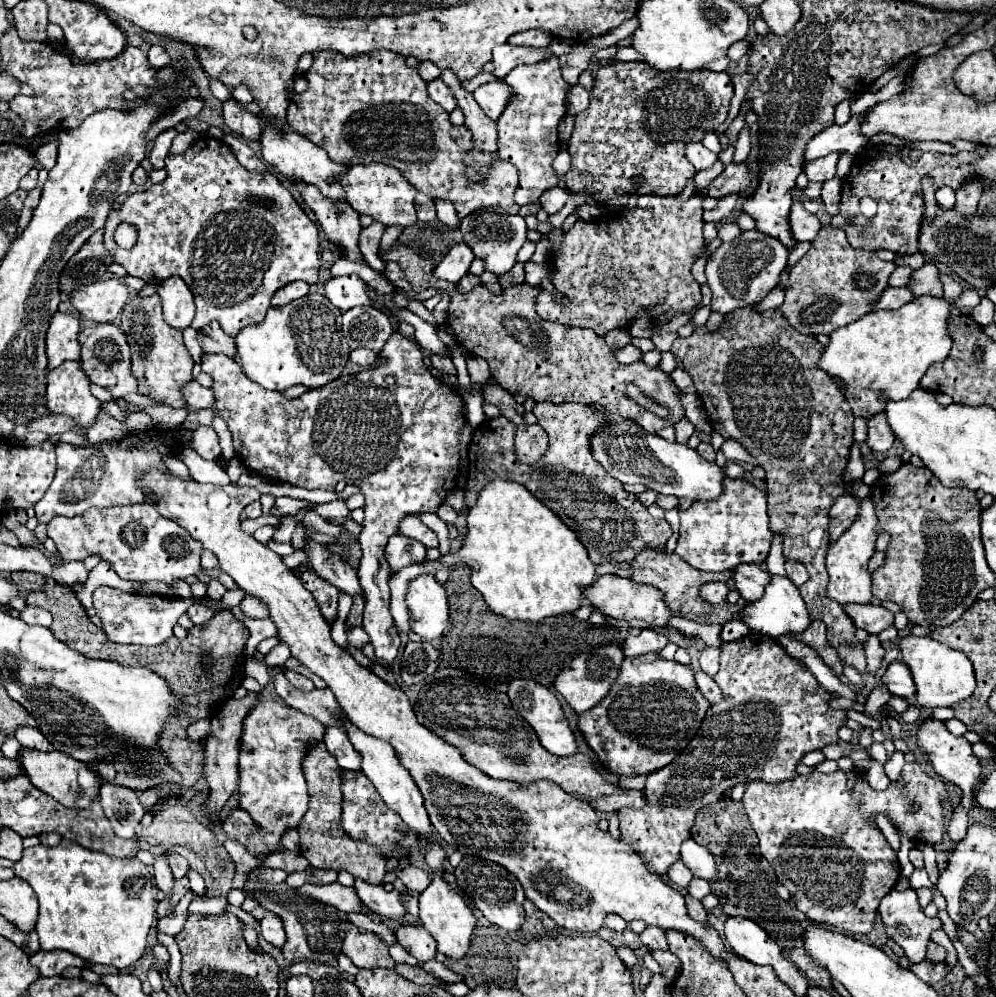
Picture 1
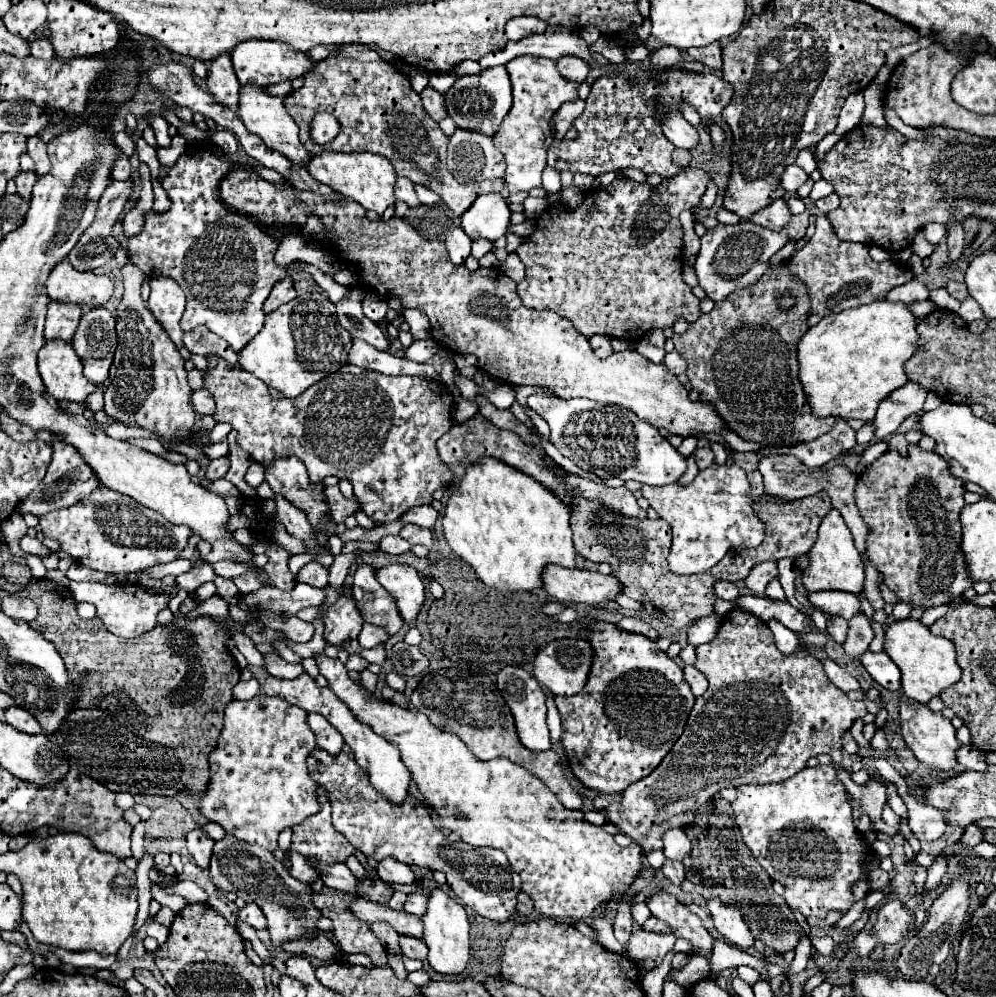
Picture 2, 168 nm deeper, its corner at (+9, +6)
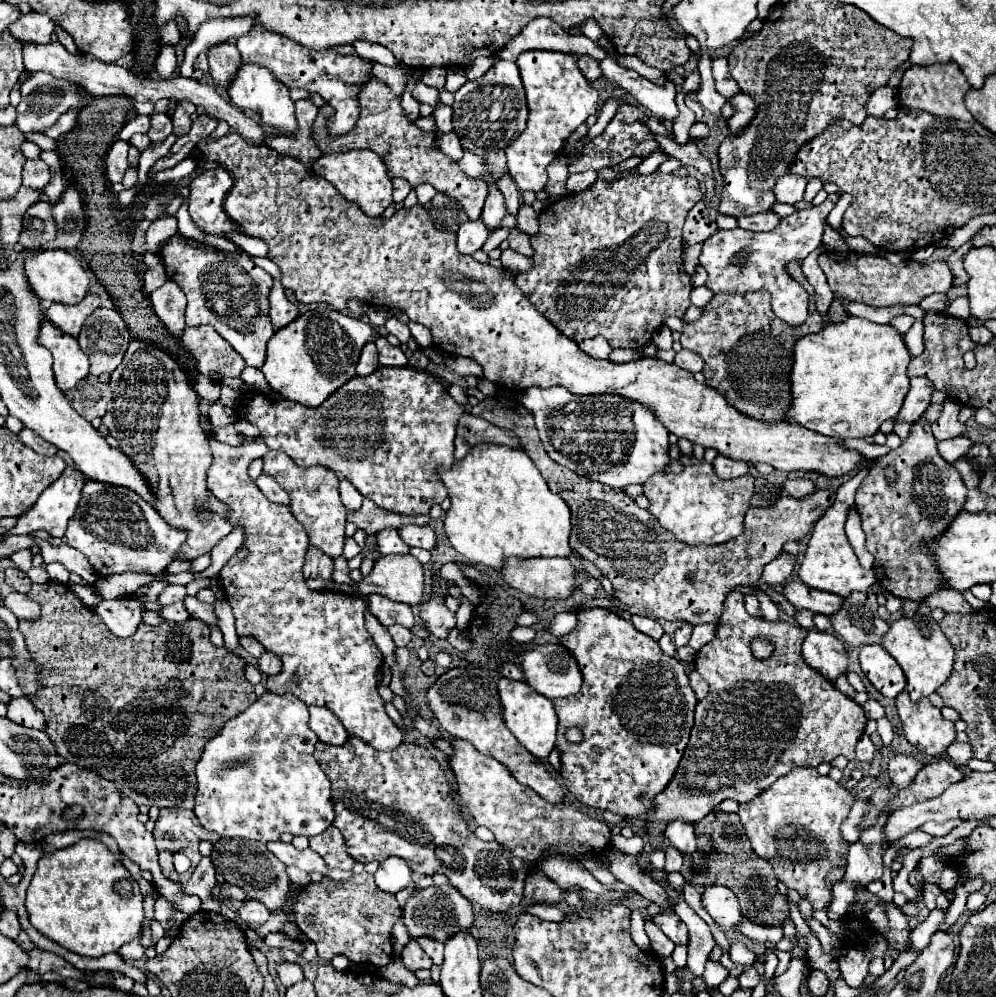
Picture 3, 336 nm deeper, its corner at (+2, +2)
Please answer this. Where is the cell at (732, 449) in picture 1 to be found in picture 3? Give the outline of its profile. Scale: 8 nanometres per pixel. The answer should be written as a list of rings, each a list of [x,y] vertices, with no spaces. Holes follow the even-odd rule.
[[[786,479],[782,491],[794,499],[802,499],[806,495],[812,495],[816,491],[816,485],[810,479]]]

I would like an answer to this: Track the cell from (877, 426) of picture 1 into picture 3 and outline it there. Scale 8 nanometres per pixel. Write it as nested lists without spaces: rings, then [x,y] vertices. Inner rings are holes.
[[[912,377],[910,379],[910,391],[908,391],[904,405],[898,413],[898,417],[894,419],[894,423],[916,423],[922,417],[922,413],[928,409],[932,391],[934,391],[934,387],[928,379]]]

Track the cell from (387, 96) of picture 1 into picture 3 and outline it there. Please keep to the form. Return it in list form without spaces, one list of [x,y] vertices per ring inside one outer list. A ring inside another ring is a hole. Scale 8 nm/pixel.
[[[370,77],[368,81],[360,83],[360,93],[358,93],[360,117],[356,121],[356,127],[348,135],[330,141],[326,137],[326,119],[332,115],[332,107],[328,103],[324,103],[318,109],[316,121],[312,125],[312,139],[314,139],[316,147],[322,151],[322,155],[346,153],[352,149],[370,149],[384,159],[384,163],[390,171],[390,177],[402,177],[402,179],[410,181],[412,187],[422,185],[422,183],[430,183],[438,193],[444,193],[450,199],[458,201],[472,221],[478,219],[480,211],[484,207],[484,199],[488,195],[488,185],[480,179],[468,179],[468,175],[464,175],[460,171],[458,163],[452,161],[438,147],[438,143],[436,143],[438,135],[434,131],[432,133],[422,131],[416,125],[416,121],[412,121],[406,115],[400,101],[402,101],[402,97],[396,95],[384,81]]]

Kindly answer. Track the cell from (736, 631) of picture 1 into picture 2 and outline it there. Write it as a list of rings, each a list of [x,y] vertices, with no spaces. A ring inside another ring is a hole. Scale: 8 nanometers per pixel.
[[[709,615],[705,619],[697,619],[697,623],[689,625],[687,629],[687,643],[689,645],[701,645],[701,643],[709,643],[715,633],[719,631],[719,625],[721,625],[721,617],[719,615]]]

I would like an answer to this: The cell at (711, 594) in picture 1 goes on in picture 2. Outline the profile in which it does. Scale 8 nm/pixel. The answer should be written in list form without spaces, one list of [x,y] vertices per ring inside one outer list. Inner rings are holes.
[[[719,581],[715,583],[715,595],[719,599],[727,599],[731,603],[735,603],[735,599],[739,597],[739,589],[735,583],[727,583],[727,581]]]

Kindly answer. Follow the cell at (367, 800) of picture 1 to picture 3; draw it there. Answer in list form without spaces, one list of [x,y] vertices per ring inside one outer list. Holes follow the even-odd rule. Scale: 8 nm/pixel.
[[[350,737],[342,747],[318,743],[314,755],[332,783],[332,803],[336,811],[334,825],[344,835],[348,853],[356,861],[384,861],[390,855],[396,855],[406,859],[414,873],[444,873],[470,903],[476,903],[488,913],[504,913],[520,903],[528,865],[516,859],[510,851],[504,851],[496,841],[480,841],[474,837],[456,809],[454,799],[450,797],[450,785],[444,777],[444,771],[424,747],[416,743],[402,743],[396,747],[396,751],[384,753],[374,751],[374,747],[368,747],[356,737]]]

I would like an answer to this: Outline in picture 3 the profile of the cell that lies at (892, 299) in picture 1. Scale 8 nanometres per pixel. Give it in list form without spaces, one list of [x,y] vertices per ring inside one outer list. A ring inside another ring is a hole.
[[[932,293],[928,297],[924,297],[920,303],[918,303],[922,309],[934,309],[934,311],[944,311],[946,305],[948,305],[948,297],[944,293]]]

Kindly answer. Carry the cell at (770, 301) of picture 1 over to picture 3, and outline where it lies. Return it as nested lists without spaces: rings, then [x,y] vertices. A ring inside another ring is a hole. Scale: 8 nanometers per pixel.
[[[774,211],[756,213],[756,215],[748,215],[748,217],[738,219],[738,225],[748,231],[772,231],[772,229],[776,229],[778,223],[780,223],[780,215],[776,215]]]

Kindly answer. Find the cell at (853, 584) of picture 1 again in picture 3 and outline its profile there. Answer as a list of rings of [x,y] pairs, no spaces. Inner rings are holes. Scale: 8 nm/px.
[[[866,463],[864,469],[860,469],[850,481],[846,481],[844,485],[838,487],[836,491],[836,501],[834,505],[824,513],[824,517],[814,525],[812,537],[808,541],[804,559],[800,563],[800,581],[806,583],[812,589],[820,589],[820,591],[828,591],[828,593],[836,593],[840,597],[848,597],[852,591],[864,591],[870,589],[876,583],[876,577],[872,571],[866,571],[858,557],[854,555],[848,537],[844,533],[844,525],[848,519],[848,509],[855,504],[856,489],[860,487],[860,483],[864,481],[864,477],[868,475],[870,465]]]

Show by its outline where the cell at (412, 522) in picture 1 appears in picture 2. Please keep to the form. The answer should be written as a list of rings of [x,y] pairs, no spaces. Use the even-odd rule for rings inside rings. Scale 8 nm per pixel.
[[[405,525],[405,527],[399,531],[399,535],[401,535],[403,539],[407,539],[411,545],[413,545],[413,543],[421,543],[421,545],[425,545],[425,547],[429,547],[429,549],[431,549],[431,545],[433,545],[431,529],[425,529],[425,527],[419,527],[419,525]]]

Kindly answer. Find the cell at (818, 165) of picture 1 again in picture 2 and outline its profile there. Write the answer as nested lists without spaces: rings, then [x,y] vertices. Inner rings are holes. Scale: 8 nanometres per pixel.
[[[789,165],[789,167],[783,171],[783,175],[781,175],[781,185],[783,185],[783,189],[785,189],[787,193],[795,193],[807,179],[809,179],[809,177],[805,175],[805,171],[803,171],[801,167]]]

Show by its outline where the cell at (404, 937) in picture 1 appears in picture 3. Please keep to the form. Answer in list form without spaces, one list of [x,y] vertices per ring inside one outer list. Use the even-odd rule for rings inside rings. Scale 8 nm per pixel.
[[[410,939],[410,943],[404,947],[404,951],[402,951],[402,963],[410,971],[430,969],[432,967],[432,959],[428,959],[428,955],[422,951],[422,947],[418,943],[414,943],[414,939]]]

